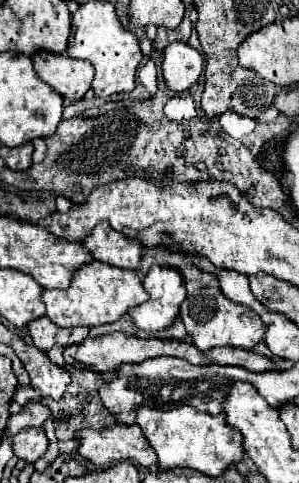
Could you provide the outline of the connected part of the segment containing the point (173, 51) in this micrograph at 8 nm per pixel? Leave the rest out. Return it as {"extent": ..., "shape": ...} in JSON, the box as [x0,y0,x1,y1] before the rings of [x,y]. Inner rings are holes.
{"extent":[162,43,202,91],"shape":[[[168,43],[162,55],[162,77],[172,91],[186,91],[202,73],[202,55],[188,43]]]}

